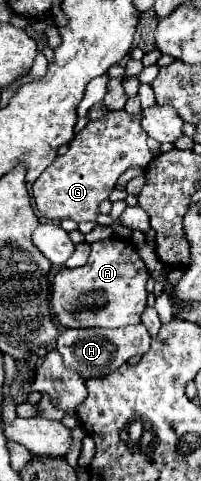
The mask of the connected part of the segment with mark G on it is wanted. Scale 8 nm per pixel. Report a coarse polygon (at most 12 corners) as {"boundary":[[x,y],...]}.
{"boundary":[[140,114],[88,122],[32,184],[48,220],[96,222],[124,170],[146,168]]}

